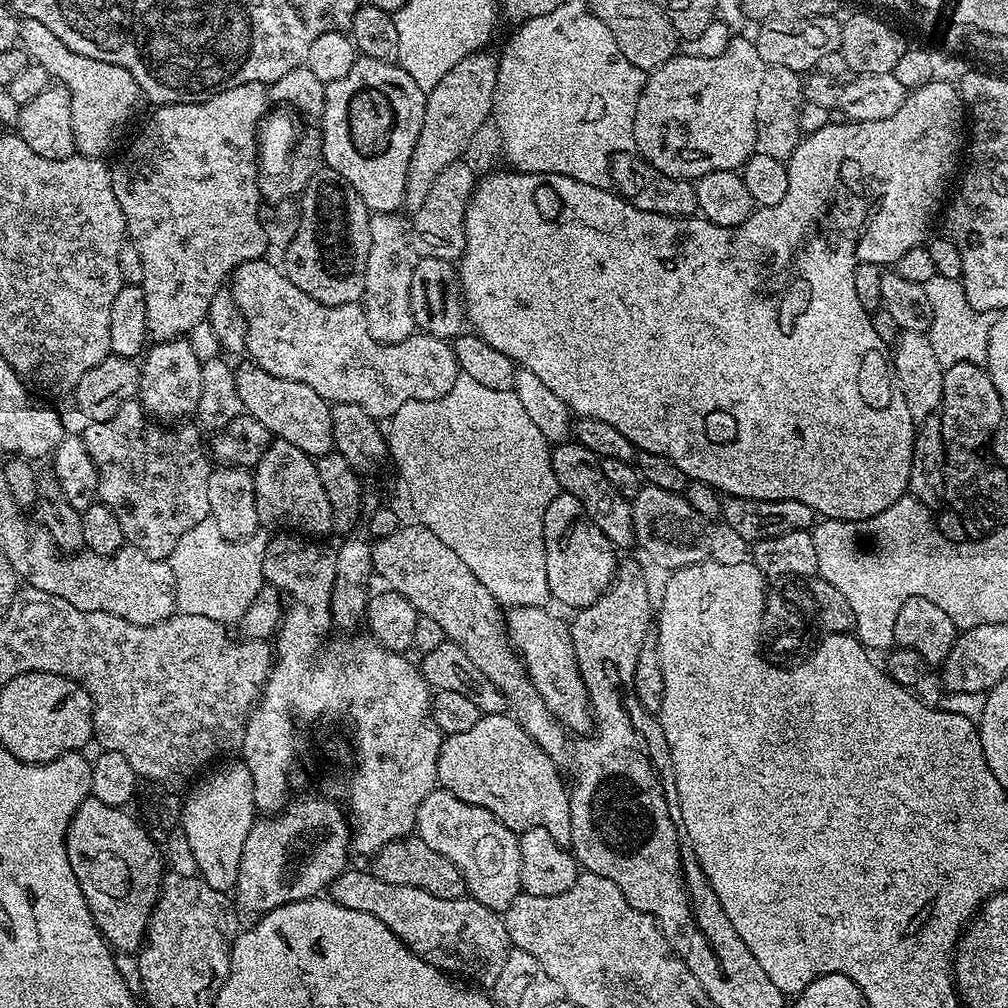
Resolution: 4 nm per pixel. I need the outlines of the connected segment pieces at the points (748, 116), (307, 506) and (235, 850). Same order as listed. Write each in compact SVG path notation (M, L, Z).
M736 38L732 47L718 54L718 58L677 54L662 66L651 69L644 81L644 92L634 110L635 151L650 166L662 170L662 174L693 182L714 170L743 169L757 151L758 86L762 86L765 67L755 43L751 39Z
M273 439L272 445L262 454L254 469L256 477L256 505L261 525L272 530L287 530L308 538L320 538L323 532L332 532L330 500L319 480L316 460L307 456L290 442Z
M243 762L223 764L216 766L221 768L213 767L203 777L205 780L188 797L183 797L178 823L194 850L200 879L214 886L214 890L225 890L224 872L235 874L238 870L240 846L246 842L246 834L250 834L258 816L254 802L254 778L248 767Z

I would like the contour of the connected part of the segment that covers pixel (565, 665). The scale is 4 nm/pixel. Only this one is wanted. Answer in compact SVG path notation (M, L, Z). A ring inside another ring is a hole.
M534 606L507 609L508 638L512 641L516 655L523 662L530 682L534 682L534 690L538 690L546 706L550 706L550 714L554 714L557 722L563 724L569 733L584 734L593 727L592 707L588 701L586 682L582 682L582 674L578 670L578 658L572 645L572 630L565 621L563 624L548 611L547 607Z

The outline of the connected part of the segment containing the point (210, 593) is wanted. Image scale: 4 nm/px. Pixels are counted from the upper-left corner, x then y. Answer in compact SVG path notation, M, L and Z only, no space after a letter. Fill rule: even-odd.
M211 520L198 522L194 530L186 530L174 546L170 563L176 579L176 607L186 614L200 614L214 618L228 626L246 614L246 606L254 602L254 594L265 587L262 558L270 539L267 531L255 532L248 540L222 538L216 523Z

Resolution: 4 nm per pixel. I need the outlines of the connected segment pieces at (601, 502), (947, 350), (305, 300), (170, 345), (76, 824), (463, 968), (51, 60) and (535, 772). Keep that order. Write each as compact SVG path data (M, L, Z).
M575 442L555 445L552 448L552 469L557 489L566 494L574 494L574 498L582 502L590 522L594 522L594 526L598 526L598 530L606 534L613 548L623 550L636 544L632 521L632 501L622 498L622 494L618 494L618 490L614 490L610 482L606 482L598 457L590 454L586 446Z
M936 275L930 282L923 284L926 298L930 298L932 324L926 333L934 354L941 366L958 366L958 362L970 362L981 366L988 363L988 339L992 329L993 313L979 312L966 302L964 288L959 280L942 278Z
M268 258L239 264L230 277L230 291L238 310L246 318L246 356L274 378L290 378L310 386L329 405L362 406L378 422L387 421L406 402L442 398L454 386L460 367L451 343L417 331L397 344L383 344L370 334L366 314L360 304L328 306L298 290L294 282Z
M188 338L152 344L143 353L140 365L140 405L160 422L180 422L191 417L202 395L202 363Z
M94 799L83 800L74 814L68 827L68 835L64 845L70 858L70 866L74 870L74 878L78 878L78 886L88 903L90 914L96 923L109 948L120 954L139 953L148 931L148 922L160 897L160 889L164 887L166 860L162 855L159 843L152 841L152 836L124 808L106 806L106 802Z
M355 866L345 868L338 878L332 880L330 899L338 906L346 906L346 910L358 910L378 918L378 922L382 922L386 930L390 930L390 934L399 938L413 954L453 978L463 978L481 989L490 990L494 982L498 982L498 974L502 974L502 966L510 951L506 926L497 913L482 906L477 900L434 898L434 894L426 894L426 890L418 890L414 886L394 886L390 882L382 882L371 870L364 869L363 872Z
M29 16L20 19L19 38L29 59L45 67L54 80L70 90L76 152L96 159L107 157L106 154L121 140L124 128L144 96L133 75L113 63L75 54L42 22Z
M484 714L480 720L462 734L445 735L440 745L438 758L438 784L447 792L453 792L462 802L482 806L494 814L512 832L517 834L541 828L558 842L558 846L568 848L570 838L570 802L566 780L560 777L557 761L554 761L529 738L520 725L508 714Z

